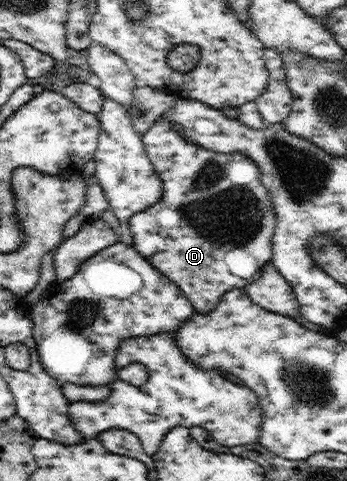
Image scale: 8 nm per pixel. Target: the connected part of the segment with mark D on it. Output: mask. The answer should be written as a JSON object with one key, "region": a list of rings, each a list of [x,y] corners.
{"region":[[[161,116],[142,136],[145,152],[161,177],[161,201],[129,219],[133,248],[161,274],[177,284],[191,301],[195,312],[209,314],[217,308],[221,296],[233,287],[244,287],[259,279],[263,265],[273,255],[273,232],[277,218],[260,176],[259,167],[239,152],[219,154],[207,150],[173,130],[173,124]]]}

